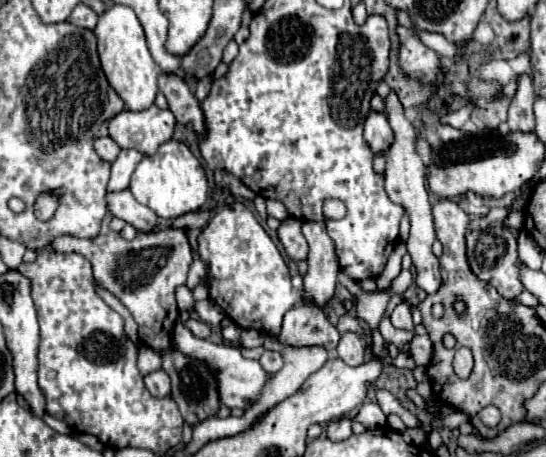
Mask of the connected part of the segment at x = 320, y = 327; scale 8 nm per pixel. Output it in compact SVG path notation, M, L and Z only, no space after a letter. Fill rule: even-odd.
M302 297L284 315L280 339L286 345L324 345L334 351L340 341L340 333L328 321L328 311L324 305Z

